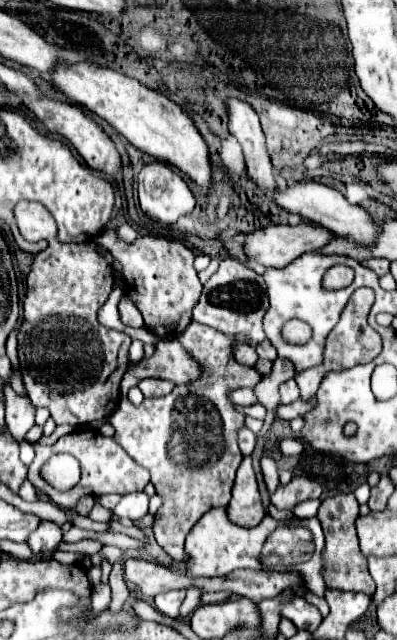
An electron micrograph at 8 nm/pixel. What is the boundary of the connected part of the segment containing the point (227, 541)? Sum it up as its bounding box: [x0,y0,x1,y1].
[185,509,279,577]

